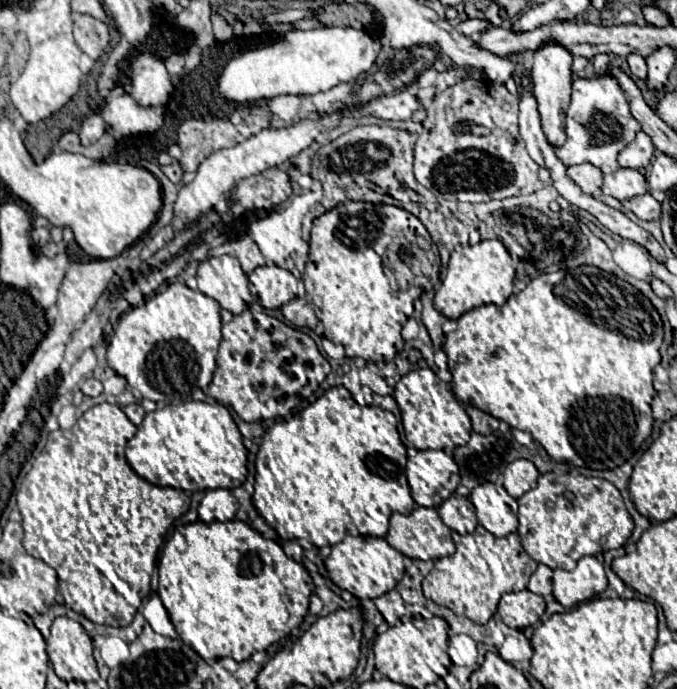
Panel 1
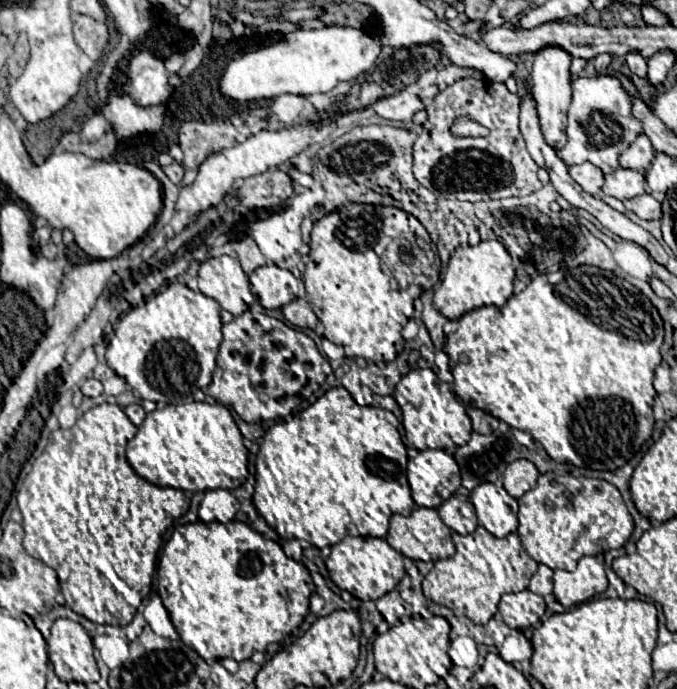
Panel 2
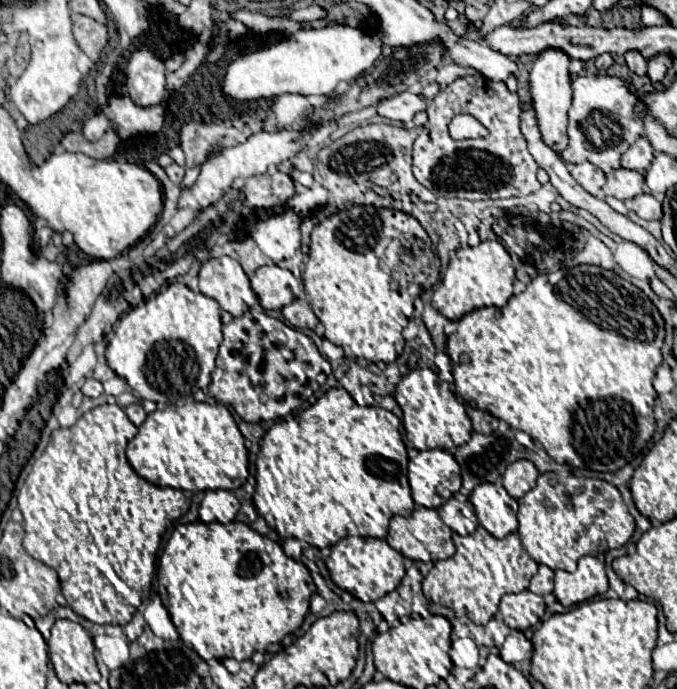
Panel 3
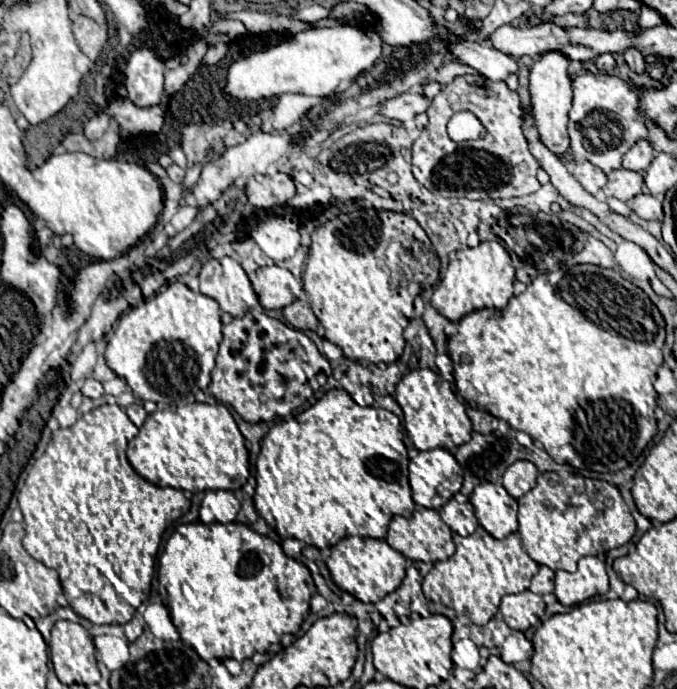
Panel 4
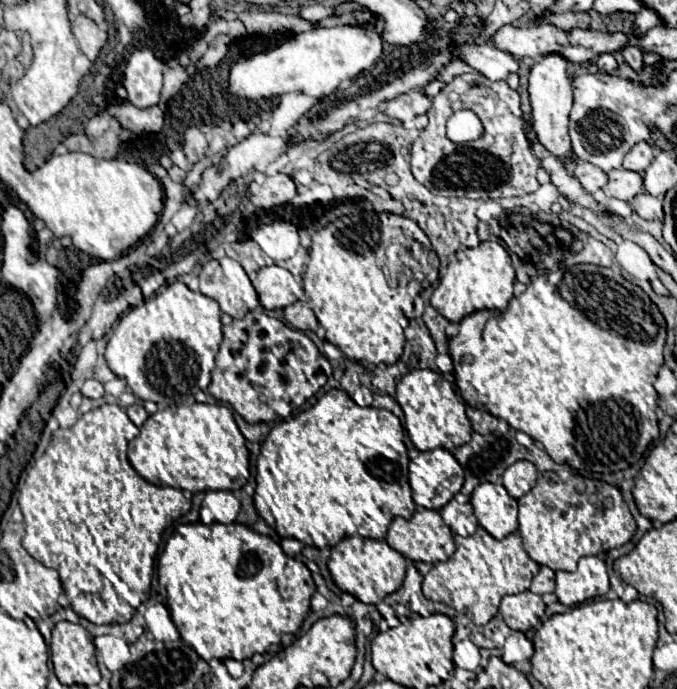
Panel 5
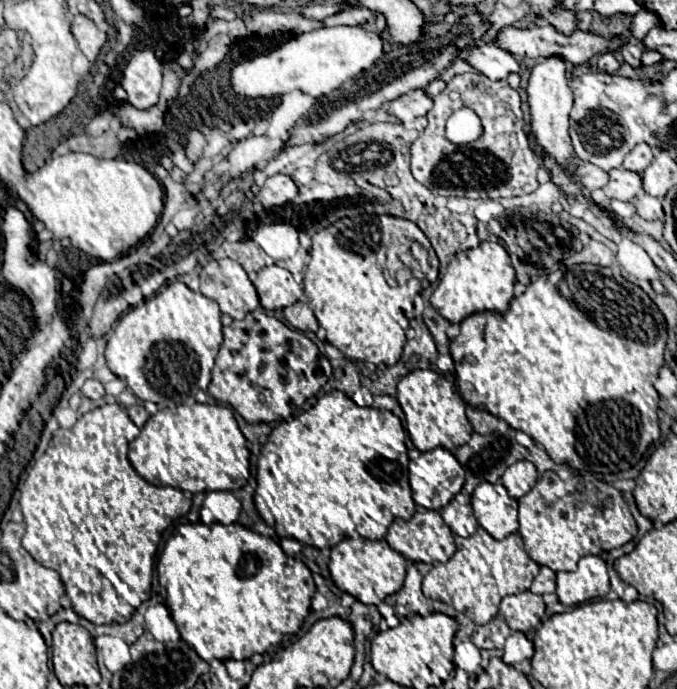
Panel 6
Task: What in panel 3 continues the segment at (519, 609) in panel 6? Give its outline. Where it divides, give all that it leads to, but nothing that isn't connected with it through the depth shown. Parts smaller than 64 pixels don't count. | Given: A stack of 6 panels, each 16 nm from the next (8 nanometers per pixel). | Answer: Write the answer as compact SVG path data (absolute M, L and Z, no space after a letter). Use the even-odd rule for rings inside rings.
M530 590L518 592L518 594L506 594L500 600L500 614L504 616L504 622L514 630L528 630L540 622L544 616L544 600L538 594L532 594Z

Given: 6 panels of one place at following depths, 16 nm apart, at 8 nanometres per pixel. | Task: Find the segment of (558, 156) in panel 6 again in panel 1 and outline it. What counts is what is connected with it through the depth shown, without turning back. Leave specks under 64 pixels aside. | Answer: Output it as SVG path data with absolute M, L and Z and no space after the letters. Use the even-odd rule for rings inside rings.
M546 44L534 52L534 66L530 72L532 94L538 102L538 114L546 142L554 148L560 148L566 142L566 110L570 106L570 94L572 94L570 66L572 66L572 54L558 44Z

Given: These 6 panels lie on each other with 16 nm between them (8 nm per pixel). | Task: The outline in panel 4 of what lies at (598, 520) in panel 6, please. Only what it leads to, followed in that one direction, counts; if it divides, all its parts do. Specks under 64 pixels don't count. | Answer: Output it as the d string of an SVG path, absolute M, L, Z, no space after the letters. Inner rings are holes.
M544 472L538 476L538 484L524 494L518 504L518 532L524 550L534 562L552 570L576 572L576 562L582 556L596 556L620 548L636 532L636 522L632 520L620 490L612 484L594 484L592 480L586 480L586 488L578 492L572 486L566 488L556 472Z

